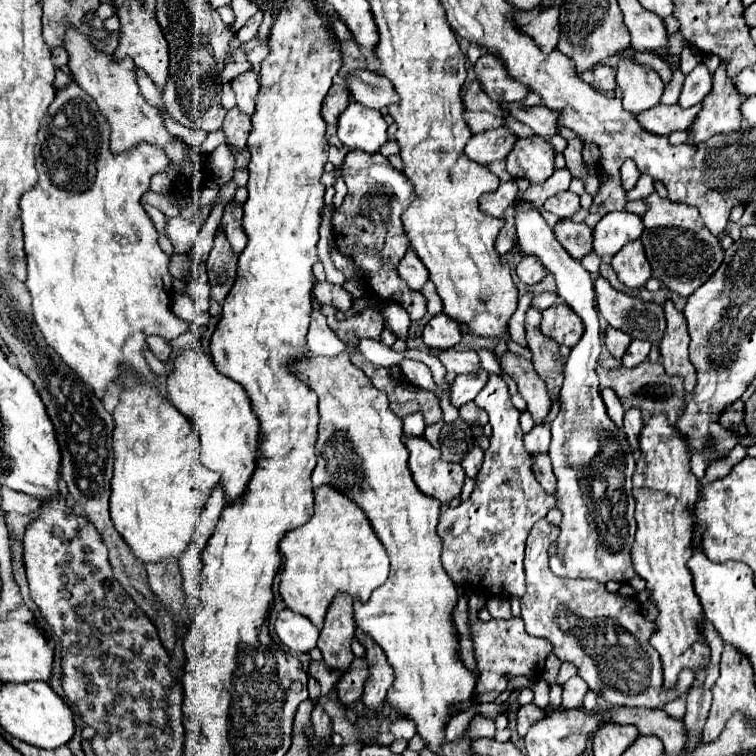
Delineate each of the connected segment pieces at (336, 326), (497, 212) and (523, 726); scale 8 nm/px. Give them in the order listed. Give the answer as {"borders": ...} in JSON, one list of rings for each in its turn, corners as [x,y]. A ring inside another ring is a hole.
{"borders":[[[[323,306],[321,312],[325,314],[329,326],[339,334],[339,338],[349,344],[353,342],[355,348],[357,348],[357,338],[365,336],[365,338],[375,338],[379,340],[379,334],[383,330],[383,314],[379,308],[369,308],[365,312],[361,312],[359,316],[353,316],[353,318],[347,318],[343,322],[339,322],[335,318],[335,308],[329,308],[329,306]]],[[[515,180],[503,182],[499,184],[497,192],[493,192],[493,196],[485,196],[485,200],[481,200],[481,208],[483,212],[489,212],[491,216],[503,216],[503,212],[517,200],[519,196],[519,188]]],[[[525,704],[525,706],[521,706],[519,712],[517,712],[517,734],[523,738],[523,736],[527,734],[527,730],[529,730],[535,722],[539,722],[543,716],[545,716],[545,710],[537,708],[535,704]]]]}

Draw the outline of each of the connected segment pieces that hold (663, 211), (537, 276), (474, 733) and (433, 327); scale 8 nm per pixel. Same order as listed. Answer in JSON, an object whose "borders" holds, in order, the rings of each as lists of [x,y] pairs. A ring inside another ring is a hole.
{"borders":[[[[657,192],[643,198],[647,212],[643,214],[643,246],[647,260],[653,268],[653,276],[663,282],[671,292],[689,296],[697,290],[709,276],[719,268],[723,260],[723,250],[719,240],[705,228],[699,212],[685,204],[675,204],[667,198],[659,198]]],[[[525,256],[519,264],[517,264],[517,276],[525,282],[525,284],[537,284],[543,276],[545,276],[545,268],[541,266],[539,260],[533,260],[533,256]]],[[[475,716],[475,718],[471,720],[471,724],[469,724],[465,733],[469,738],[473,738],[473,740],[481,738],[481,736],[495,738],[497,728],[495,728],[495,722],[493,722],[493,720],[487,720],[487,718],[483,718],[483,716]]],[[[445,314],[433,316],[423,328],[423,342],[429,350],[449,350],[461,340],[461,328],[455,320],[449,320]]]]}

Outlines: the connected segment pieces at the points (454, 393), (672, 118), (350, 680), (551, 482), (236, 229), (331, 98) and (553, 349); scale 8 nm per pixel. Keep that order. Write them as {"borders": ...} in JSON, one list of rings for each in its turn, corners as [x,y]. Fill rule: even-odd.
{"borders":[[[[471,372],[471,374],[459,374],[451,384],[451,404],[455,408],[461,408],[463,404],[471,402],[485,386],[487,372]]],[[[661,104],[649,112],[637,114],[637,120],[647,132],[657,136],[669,136],[675,130],[687,130],[689,124],[693,124],[693,116],[697,116],[699,108],[701,104],[689,110],[683,110],[679,104],[673,104],[673,106]]],[[[355,658],[353,668],[347,672],[347,678],[341,678],[337,682],[337,698],[343,706],[351,706],[363,696],[365,680],[369,678],[369,666],[365,658]]],[[[531,454],[531,462],[533,462],[533,472],[535,472],[539,484],[547,492],[555,492],[555,476],[553,476],[553,470],[549,468],[549,456],[547,454]]],[[[227,204],[225,206],[225,212],[223,212],[223,220],[219,224],[219,230],[227,236],[229,244],[231,244],[231,250],[233,254],[241,254],[243,248],[247,246],[247,236],[241,228],[241,218],[243,218],[243,206],[241,204]]],[[[335,82],[323,102],[323,120],[327,124],[337,124],[345,104],[349,104],[349,92],[345,92],[345,84]]],[[[529,308],[525,318],[525,330],[527,330],[527,346],[533,352],[533,366],[537,374],[545,380],[549,396],[557,396],[563,380],[563,358],[559,354],[559,344],[543,336],[541,328],[541,310]]]]}

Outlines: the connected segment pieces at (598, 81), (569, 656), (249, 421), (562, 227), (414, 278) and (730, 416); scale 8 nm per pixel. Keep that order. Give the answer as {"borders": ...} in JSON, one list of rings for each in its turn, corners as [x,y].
{"borders":[[[[599,64],[597,68],[593,68],[593,86],[599,88],[599,90],[603,90],[603,92],[613,90],[617,86],[615,72],[609,66],[601,66]]],[[[525,554],[527,594],[521,600],[521,618],[531,636],[553,642],[553,652],[561,662],[573,662],[587,686],[613,706],[661,708],[665,702],[685,694],[695,676],[681,672],[677,692],[661,692],[661,660],[647,644],[653,634],[649,622],[633,598],[611,594],[595,580],[569,580],[555,576],[549,568],[549,554]]],[[[201,342],[193,348],[183,350],[175,358],[175,370],[167,378],[169,400],[171,404],[187,416],[197,428],[201,438],[201,462],[221,472],[221,486],[227,494],[227,500],[235,500],[245,492],[245,486],[255,470],[257,458],[257,440],[259,440],[259,420],[251,408],[241,384],[223,376],[215,366],[211,356],[207,356]]],[[[571,218],[559,220],[553,228],[557,240],[561,242],[561,246],[573,256],[573,258],[583,258],[585,254],[591,252],[591,228],[587,224],[575,224]]],[[[407,250],[405,256],[399,260],[397,274],[409,284],[413,290],[421,290],[423,284],[429,280],[429,272],[425,272],[425,266],[421,260],[417,260],[417,254],[413,250]]],[[[737,400],[737,402],[733,402],[731,406],[727,406],[723,412],[721,412],[721,416],[719,416],[719,422],[721,422],[721,426],[725,428],[725,430],[729,430],[729,432],[733,432],[733,434],[737,434],[737,436],[741,436],[741,434],[745,434],[743,430],[743,400]]]]}

